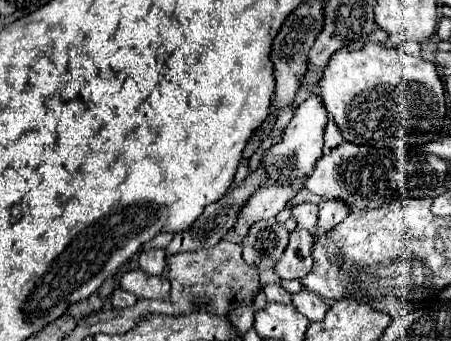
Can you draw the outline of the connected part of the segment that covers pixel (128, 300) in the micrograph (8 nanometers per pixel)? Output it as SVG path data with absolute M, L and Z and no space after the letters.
M116 288L110 298L112 298L114 308L128 308L128 306L134 306L136 300L138 300L134 294L130 294L130 292L122 290L122 288Z

